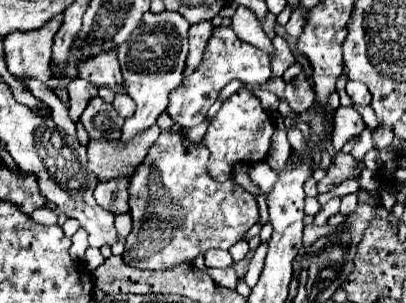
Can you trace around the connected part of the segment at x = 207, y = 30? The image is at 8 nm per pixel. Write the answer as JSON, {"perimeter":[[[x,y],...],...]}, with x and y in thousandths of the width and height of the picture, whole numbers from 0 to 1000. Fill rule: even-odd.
{"perimeter":[[[507,69],[507,76],[483,76],[468,89],[468,175],[463,175],[463,195],[458,195],[458,228],[448,241],[448,261],[468,254],[478,241],[478,228],[488,221],[488,208],[498,201],[498,182],[502,182],[502,162],[512,149],[512,129],[522,116],[522,69]]]}

